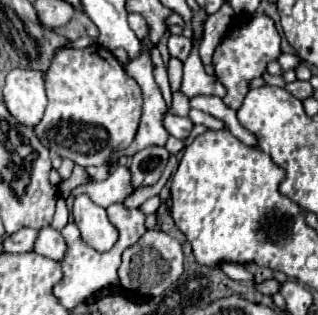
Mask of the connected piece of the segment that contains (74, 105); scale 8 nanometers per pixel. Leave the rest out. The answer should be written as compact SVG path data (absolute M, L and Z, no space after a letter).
M98 44L82 50L60 50L44 72L44 88L48 106L42 122L34 126L34 134L60 158L70 158L78 166L102 166L112 152L126 150L134 140L142 114L142 94L110 50Z

